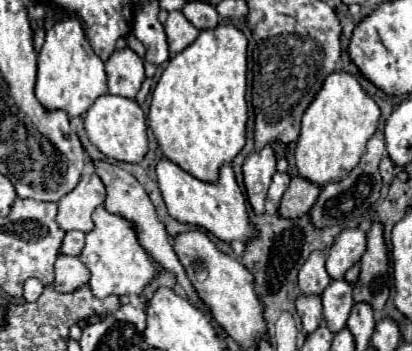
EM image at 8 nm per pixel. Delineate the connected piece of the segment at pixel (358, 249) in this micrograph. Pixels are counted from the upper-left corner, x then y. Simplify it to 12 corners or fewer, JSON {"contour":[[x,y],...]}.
{"contour":[[343,229],[327,257],[327,273],[341,279],[367,249],[367,233]]}

